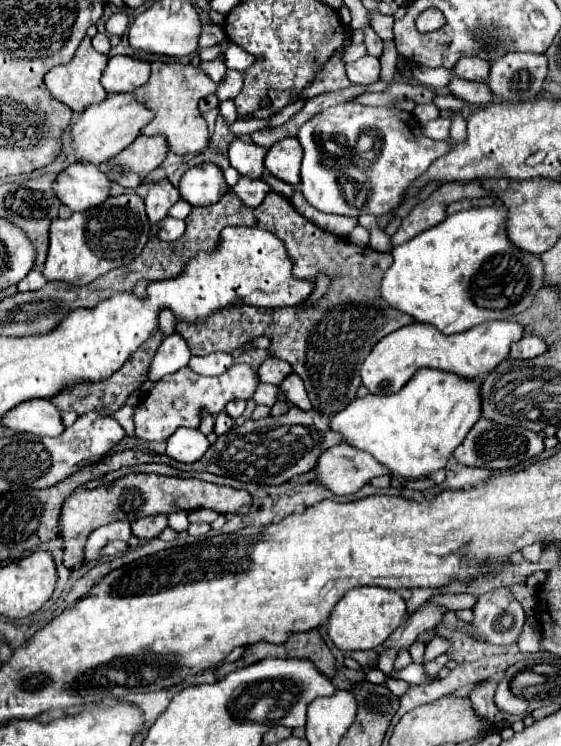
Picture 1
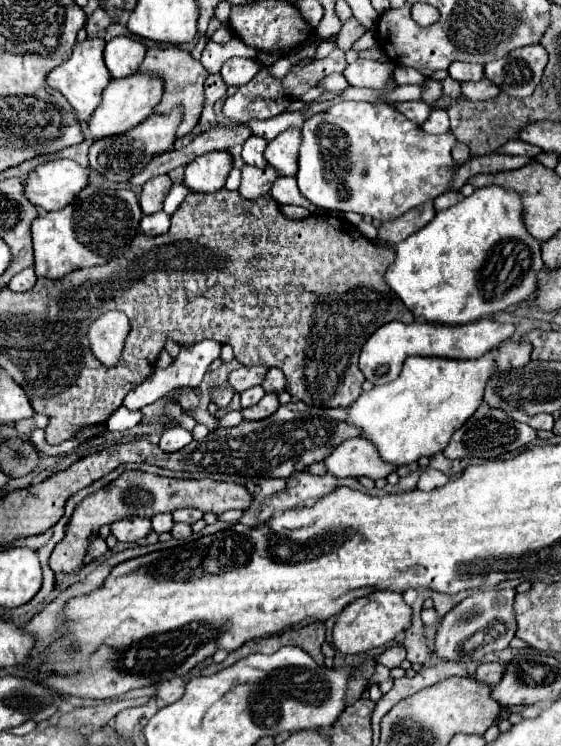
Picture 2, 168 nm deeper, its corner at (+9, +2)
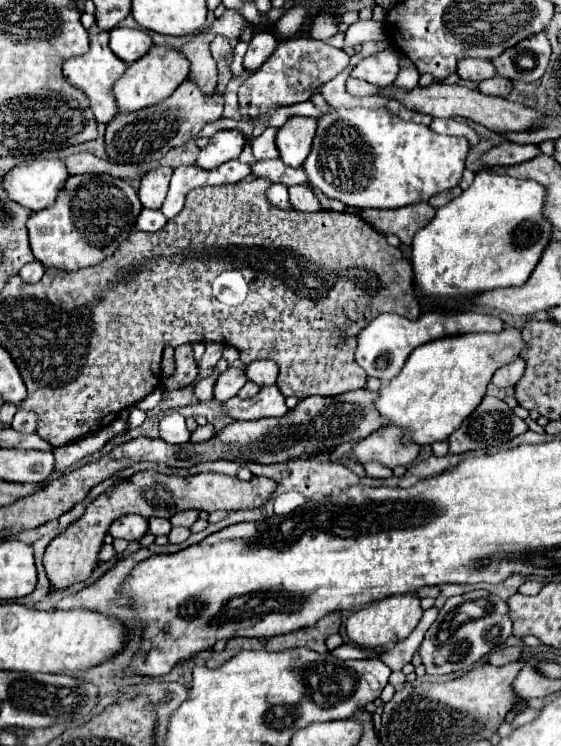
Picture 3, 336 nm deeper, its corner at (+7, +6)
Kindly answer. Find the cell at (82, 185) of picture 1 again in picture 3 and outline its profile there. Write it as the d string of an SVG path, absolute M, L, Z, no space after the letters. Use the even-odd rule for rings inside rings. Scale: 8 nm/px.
M30 160L10 168L2 184L12 202L38 212L54 204L68 176L62 160Z

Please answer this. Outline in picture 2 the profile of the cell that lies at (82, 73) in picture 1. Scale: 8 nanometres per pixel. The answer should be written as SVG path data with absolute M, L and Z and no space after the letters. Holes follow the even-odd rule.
M88 38L84 42L76 42L72 56L64 64L54 68L46 78L48 86L52 86L60 94L64 94L64 98L72 104L76 118L80 122L86 122L88 116L98 108L98 104L102 102L102 90L110 82L110 74L104 64L104 58L102 58L104 46L106 46L106 42L102 38Z

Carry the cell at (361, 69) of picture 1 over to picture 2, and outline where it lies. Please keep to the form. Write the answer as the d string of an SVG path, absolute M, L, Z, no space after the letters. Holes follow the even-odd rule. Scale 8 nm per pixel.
M358 58L354 64L348 64L344 76L350 86L358 88L384 88L386 82L392 78L394 62L374 62Z

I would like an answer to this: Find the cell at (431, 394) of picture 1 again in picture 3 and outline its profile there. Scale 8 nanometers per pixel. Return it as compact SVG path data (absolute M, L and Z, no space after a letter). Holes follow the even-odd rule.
M504 328L498 334L460 334L454 338L438 338L426 342L408 356L402 372L380 388L376 408L390 420L390 424L404 428L404 440L414 440L420 446L448 440L448 436L458 430L464 418L470 416L474 408L478 408L492 374L504 364L510 364L514 358L518 358L524 348L526 342L522 342L520 328Z

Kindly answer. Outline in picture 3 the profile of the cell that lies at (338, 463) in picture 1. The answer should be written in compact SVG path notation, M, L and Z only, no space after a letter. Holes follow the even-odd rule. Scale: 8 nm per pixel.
M384 426L356 444L354 460L360 464L376 460L388 468L396 468L410 466L418 452L420 446L416 442L402 442L402 430L396 426Z

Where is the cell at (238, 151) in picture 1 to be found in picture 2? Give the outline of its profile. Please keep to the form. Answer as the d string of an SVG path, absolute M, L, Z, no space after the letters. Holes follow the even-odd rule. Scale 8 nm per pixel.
M250 136L246 142L244 142L244 148L242 148L242 160L244 164L250 164L250 166L256 166L256 168L264 168L266 166L266 160L262 156L264 148L266 148L266 140L260 138L260 136Z

